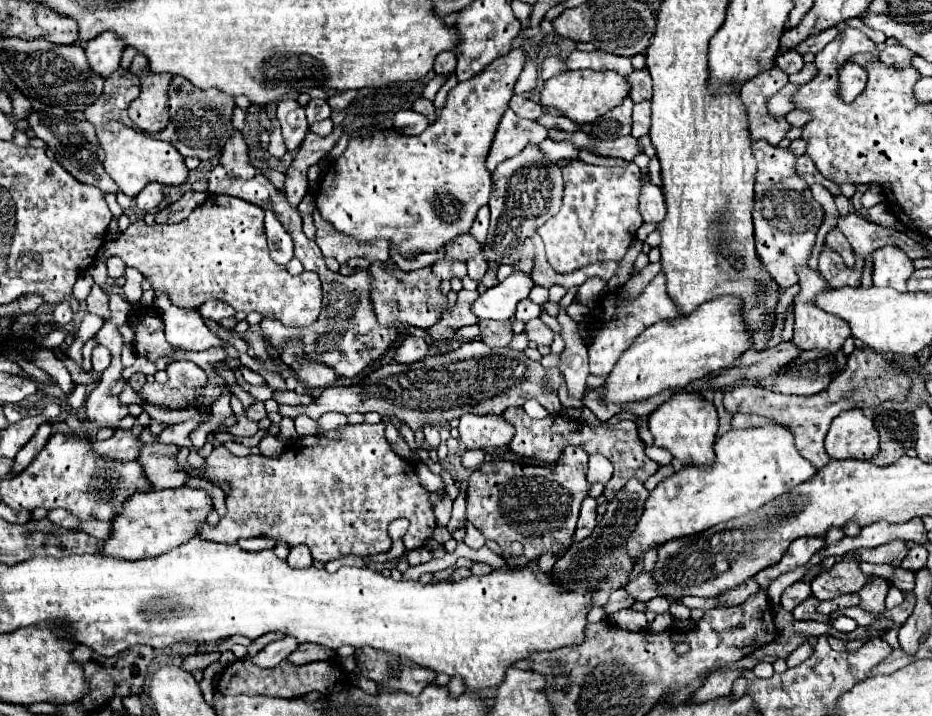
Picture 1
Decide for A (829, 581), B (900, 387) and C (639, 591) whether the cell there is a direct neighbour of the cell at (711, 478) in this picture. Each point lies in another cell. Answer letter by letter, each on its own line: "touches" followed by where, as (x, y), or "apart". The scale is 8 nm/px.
A: apart
B: touches (795, 444)
C: touches (635, 577)

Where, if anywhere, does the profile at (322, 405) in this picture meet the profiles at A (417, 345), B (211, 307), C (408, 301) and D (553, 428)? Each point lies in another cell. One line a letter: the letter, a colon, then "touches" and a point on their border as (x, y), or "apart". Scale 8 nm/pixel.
A: touches (410, 362)
B: apart
C: apart
D: touches (511, 406)

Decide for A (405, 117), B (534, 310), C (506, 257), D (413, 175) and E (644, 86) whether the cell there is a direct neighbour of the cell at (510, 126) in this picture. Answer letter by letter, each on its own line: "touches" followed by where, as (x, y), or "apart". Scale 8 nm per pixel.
A: apart
B: apart
C: touches (514, 156)
D: touches (492, 142)
E: apart

